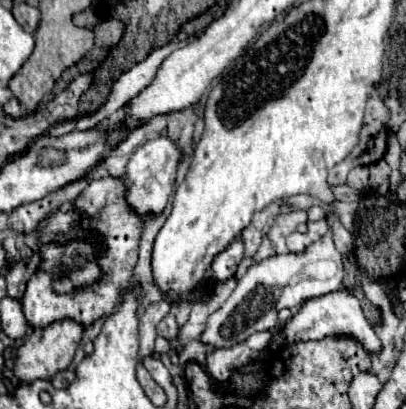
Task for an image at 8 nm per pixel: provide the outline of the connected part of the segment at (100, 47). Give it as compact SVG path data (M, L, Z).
M107 19L103 23L99 23L93 31L95 31L95 45L85 55L85 59L77 63L79 73L93 73L101 65L101 61L107 57L109 49L115 43L119 43L119 39L125 31L125 25L119 19Z

